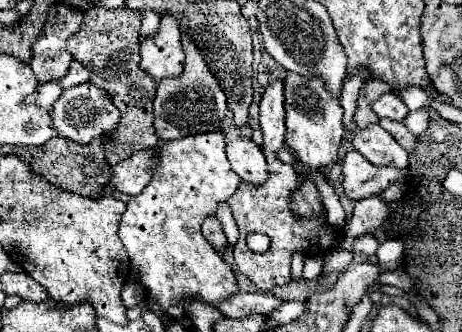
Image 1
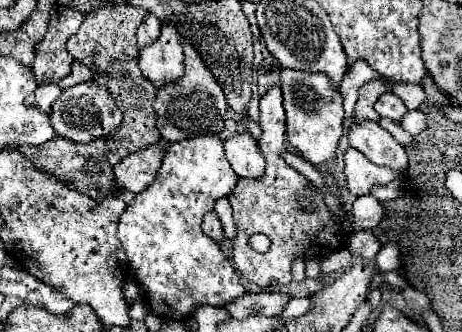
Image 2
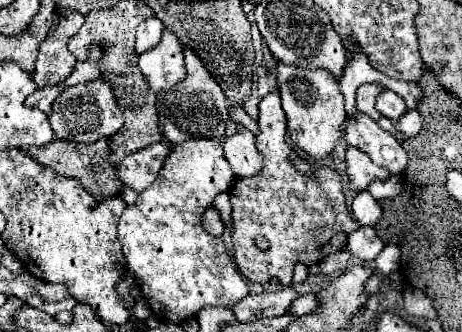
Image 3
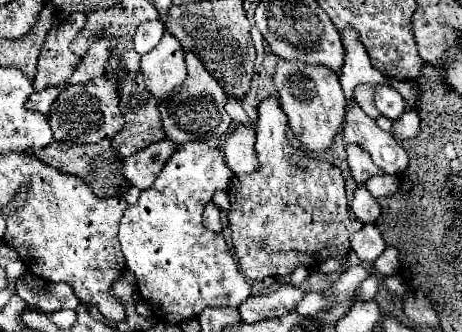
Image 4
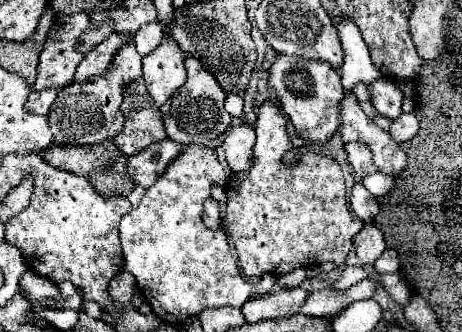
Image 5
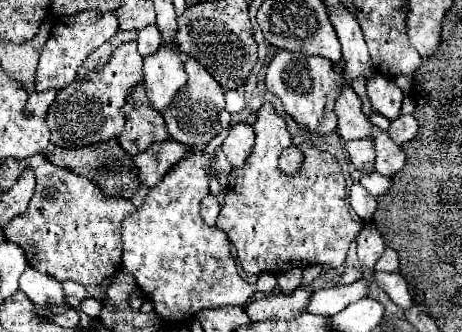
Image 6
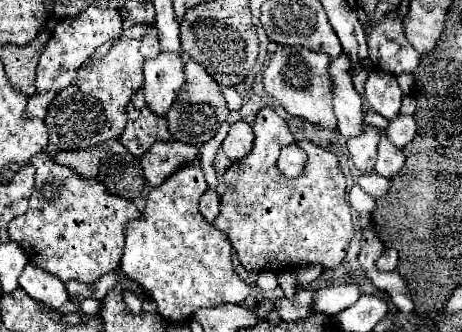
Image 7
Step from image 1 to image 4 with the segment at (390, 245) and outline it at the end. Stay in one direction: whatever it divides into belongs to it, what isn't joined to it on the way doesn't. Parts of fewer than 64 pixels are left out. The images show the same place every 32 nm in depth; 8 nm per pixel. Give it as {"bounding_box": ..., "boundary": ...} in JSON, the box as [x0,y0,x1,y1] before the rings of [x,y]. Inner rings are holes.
{"bounding_box":[374,246,400,276],"boundary":[[[388,246],[374,262],[374,268],[378,270],[378,274],[382,276],[392,276],[396,270],[400,268],[399,251],[392,246]]]}

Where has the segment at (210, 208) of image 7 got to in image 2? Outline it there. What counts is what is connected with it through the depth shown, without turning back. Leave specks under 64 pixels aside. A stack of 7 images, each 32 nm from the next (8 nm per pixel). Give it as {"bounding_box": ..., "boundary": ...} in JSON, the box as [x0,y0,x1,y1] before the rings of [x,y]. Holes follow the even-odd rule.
{"bounding_box":[202,212,224,244],"boundary":[[[208,212],[208,216],[204,216],[204,222],[202,222],[202,232],[206,236],[210,236],[214,242],[222,244],[224,242],[224,230],[222,230],[222,224],[216,216],[216,212]]]}

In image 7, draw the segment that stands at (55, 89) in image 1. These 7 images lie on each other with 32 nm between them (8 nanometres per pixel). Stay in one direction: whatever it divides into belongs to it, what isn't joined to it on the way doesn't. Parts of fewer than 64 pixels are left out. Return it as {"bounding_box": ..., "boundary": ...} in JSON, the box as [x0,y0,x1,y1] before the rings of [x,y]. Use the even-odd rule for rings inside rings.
{"bounding_box":[26,92,56,118],"boundary":[[[36,92],[36,94],[32,94],[28,98],[28,104],[26,104],[26,116],[30,116],[30,118],[44,118],[54,96],[56,96],[54,92],[44,92],[44,94]]]}

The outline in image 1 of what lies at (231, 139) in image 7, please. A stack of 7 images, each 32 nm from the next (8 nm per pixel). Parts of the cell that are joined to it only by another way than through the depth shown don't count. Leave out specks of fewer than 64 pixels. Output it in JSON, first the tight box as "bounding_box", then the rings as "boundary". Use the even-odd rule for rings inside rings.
{"bounding_box":[226,138,268,186],"boundary":[[[236,138],[226,148],[232,170],[248,184],[260,186],[268,178],[268,166],[262,150],[250,138]]]}

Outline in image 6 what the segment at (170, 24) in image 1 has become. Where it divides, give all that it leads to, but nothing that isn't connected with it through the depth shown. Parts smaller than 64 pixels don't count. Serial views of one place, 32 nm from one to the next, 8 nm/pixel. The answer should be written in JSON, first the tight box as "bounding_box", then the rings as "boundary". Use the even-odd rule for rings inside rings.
{"bounding_box":[144,46,186,112],"boundary":[[[160,46],[152,56],[144,58],[144,86],[152,106],[158,112],[172,102],[176,90],[184,82],[186,72],[178,48]]]}

